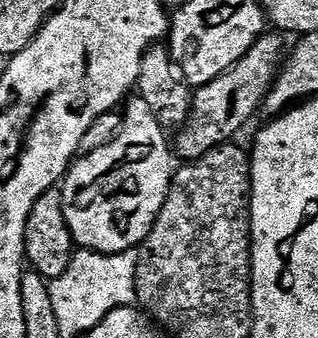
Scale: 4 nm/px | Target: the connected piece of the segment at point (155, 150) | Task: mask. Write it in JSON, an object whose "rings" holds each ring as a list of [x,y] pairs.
{"rings":[[[138,95],[133,96],[127,105],[128,110],[123,110],[115,139],[106,143],[106,147],[98,147],[98,151],[83,154],[79,159],[73,160],[62,181],[64,214],[73,242],[79,248],[81,245],[96,253],[124,253],[127,249],[135,250],[139,247],[148,238],[158,211],[162,209],[168,188],[172,186],[174,153],[170,148],[169,138],[168,141],[164,138],[165,126],[161,125],[155,113]]]}

